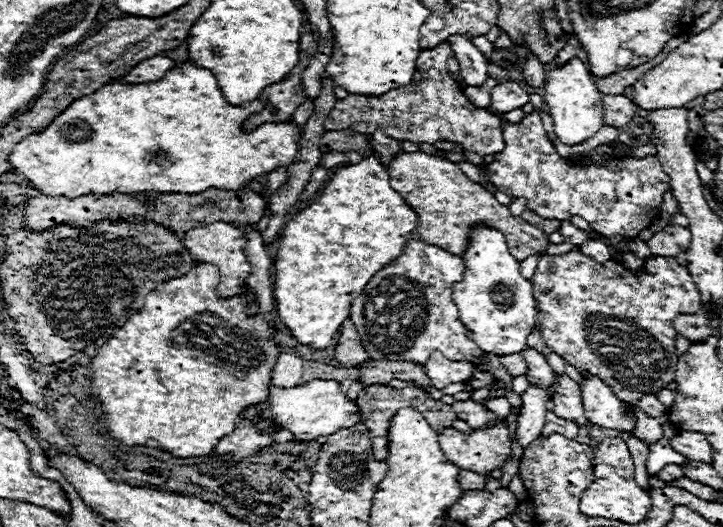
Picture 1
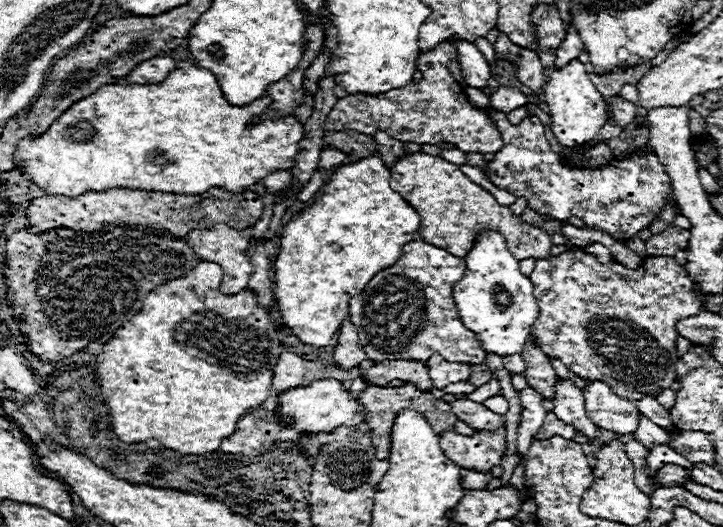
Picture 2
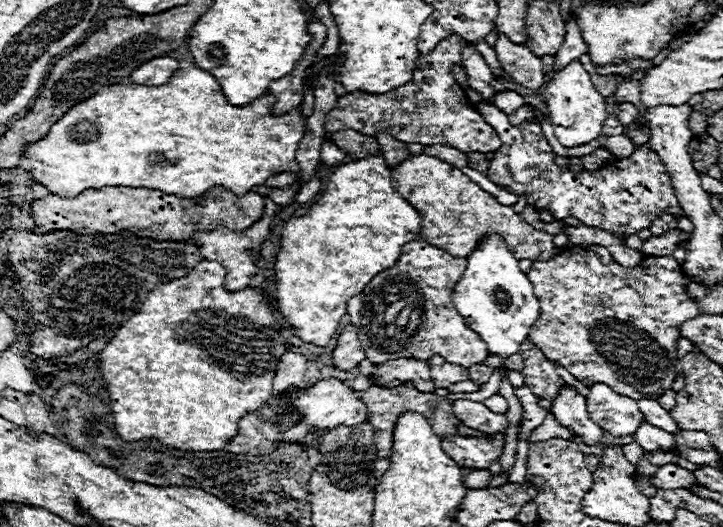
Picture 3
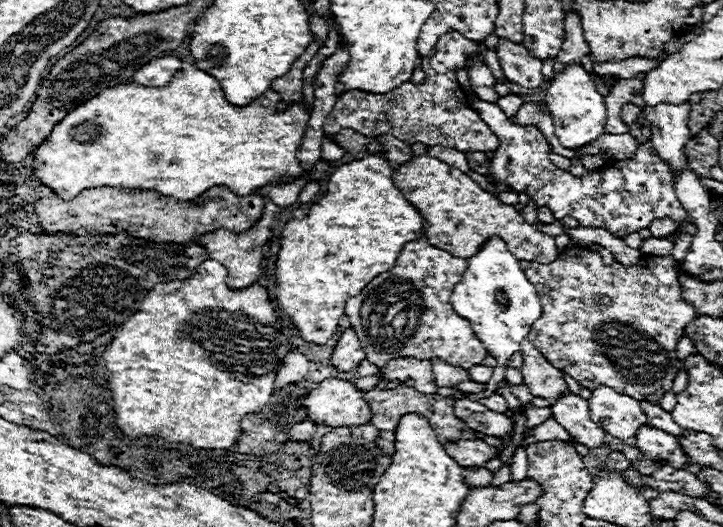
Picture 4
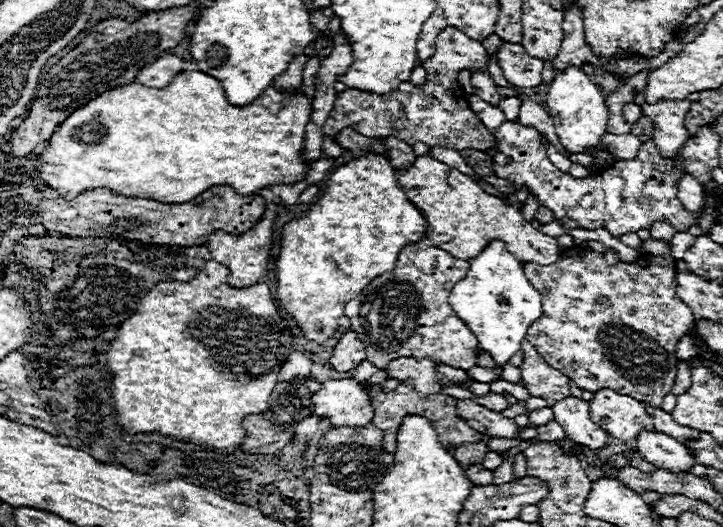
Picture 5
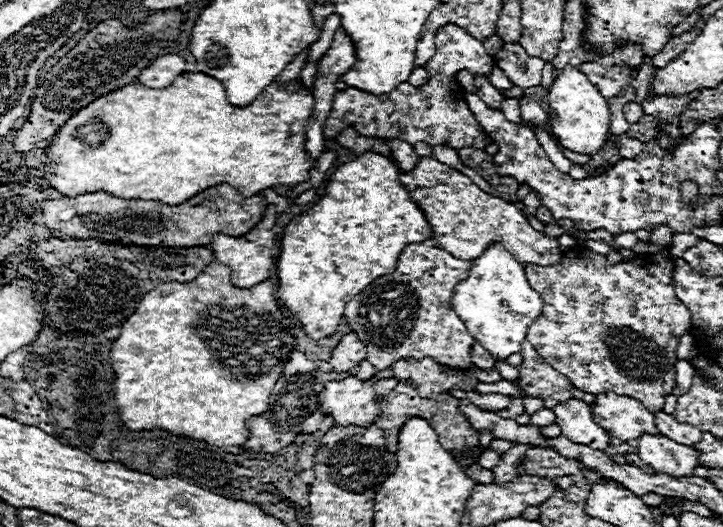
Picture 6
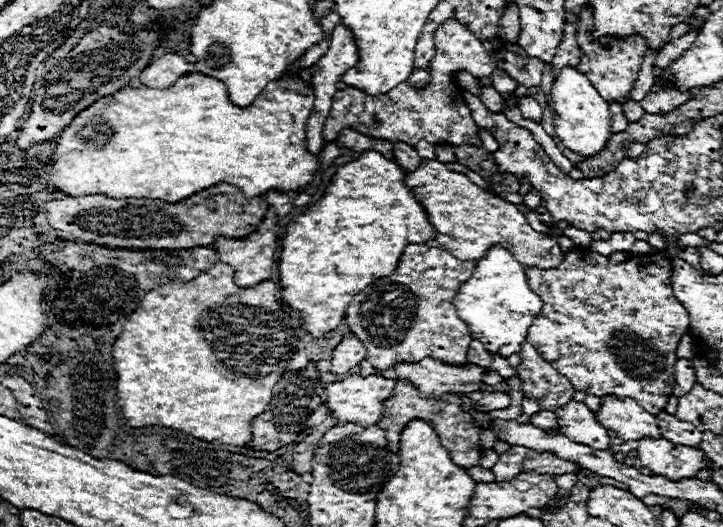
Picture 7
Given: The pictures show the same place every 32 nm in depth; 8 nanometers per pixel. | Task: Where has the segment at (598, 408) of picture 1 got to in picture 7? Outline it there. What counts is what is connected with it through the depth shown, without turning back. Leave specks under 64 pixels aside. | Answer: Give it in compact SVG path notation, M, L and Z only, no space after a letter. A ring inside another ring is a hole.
M602 396L602 406L594 414L596 420L616 434L620 440L640 440L642 436L658 438L660 430L656 426L656 416L646 412L636 400L632 398L616 398L616 396Z

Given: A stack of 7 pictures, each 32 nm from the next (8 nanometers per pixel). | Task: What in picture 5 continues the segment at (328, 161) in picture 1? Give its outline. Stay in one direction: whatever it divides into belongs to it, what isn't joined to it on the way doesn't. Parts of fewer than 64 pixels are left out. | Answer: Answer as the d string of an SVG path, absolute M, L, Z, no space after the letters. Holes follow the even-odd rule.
M326 137L323 142L323 155L337 159L343 152L343 148L332 138Z

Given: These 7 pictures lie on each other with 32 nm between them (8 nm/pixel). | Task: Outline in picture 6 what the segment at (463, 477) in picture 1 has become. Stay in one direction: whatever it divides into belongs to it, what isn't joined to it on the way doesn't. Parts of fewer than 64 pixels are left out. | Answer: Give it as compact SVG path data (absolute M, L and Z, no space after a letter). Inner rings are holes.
M474 464L474 466L468 466L466 468L466 474L476 482L476 484L492 484L494 482L494 476L492 476L492 470L486 470L482 468L480 464Z

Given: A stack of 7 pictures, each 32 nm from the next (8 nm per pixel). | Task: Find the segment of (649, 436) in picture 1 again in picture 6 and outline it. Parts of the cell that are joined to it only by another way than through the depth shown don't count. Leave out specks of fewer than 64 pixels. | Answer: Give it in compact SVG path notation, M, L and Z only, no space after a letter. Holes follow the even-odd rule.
M642 434L638 438L638 456L656 472L670 476L692 476L698 464L698 452L690 446L678 444L664 434Z

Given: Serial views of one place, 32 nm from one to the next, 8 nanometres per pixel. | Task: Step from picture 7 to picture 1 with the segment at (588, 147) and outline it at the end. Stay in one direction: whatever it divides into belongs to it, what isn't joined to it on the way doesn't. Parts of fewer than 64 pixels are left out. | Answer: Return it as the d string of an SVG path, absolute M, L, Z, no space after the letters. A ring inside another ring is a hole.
M572 58L564 66L556 66L554 70L546 72L544 104L548 108L548 114L554 120L556 136L568 146L574 146L592 138L602 126L604 106L602 106L600 92L592 80L592 74L588 72L588 66L578 58Z

